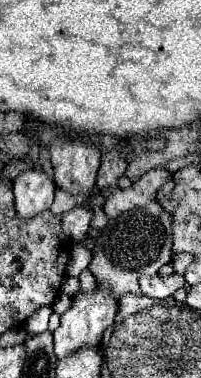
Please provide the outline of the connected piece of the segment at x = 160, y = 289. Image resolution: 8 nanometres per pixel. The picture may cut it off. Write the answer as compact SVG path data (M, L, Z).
M171 274L171 276L143 276L139 280L141 292L149 298L159 298L165 300L169 298L177 288L185 286L185 280L181 274Z

